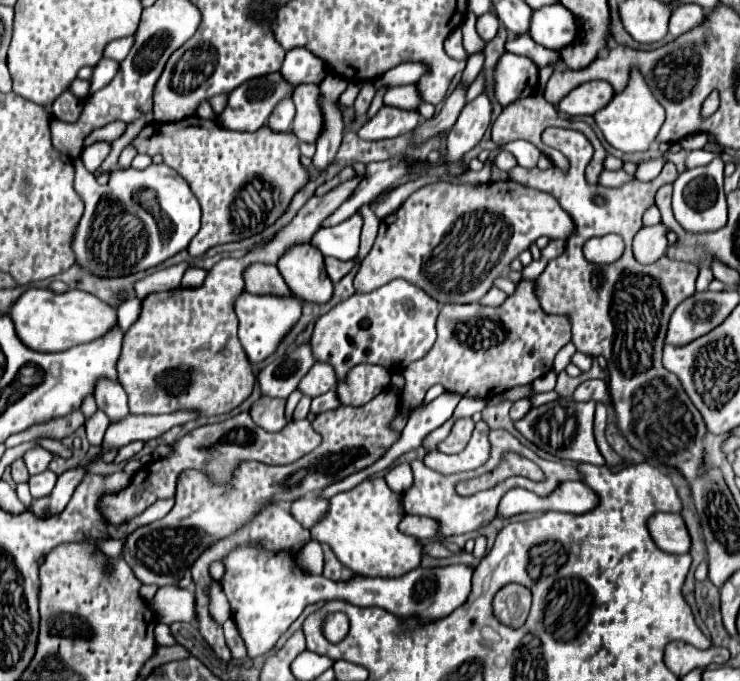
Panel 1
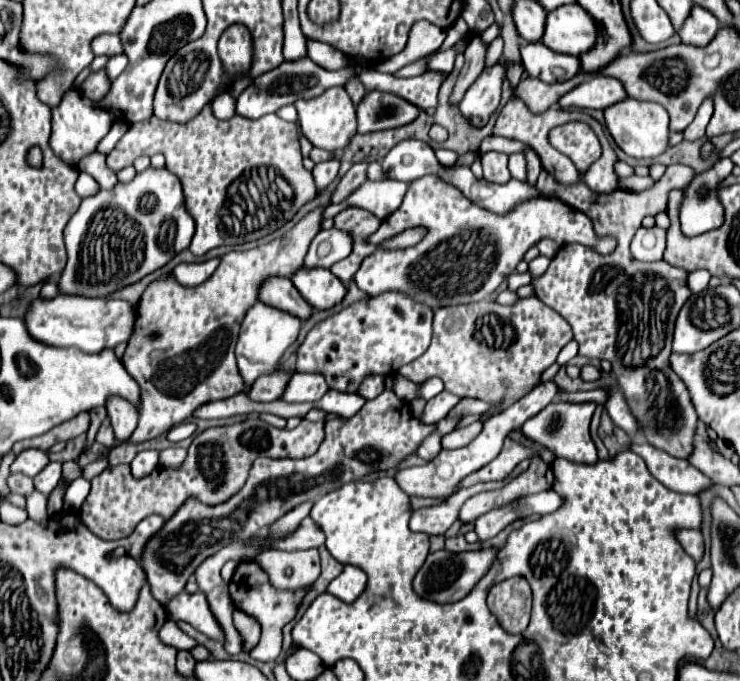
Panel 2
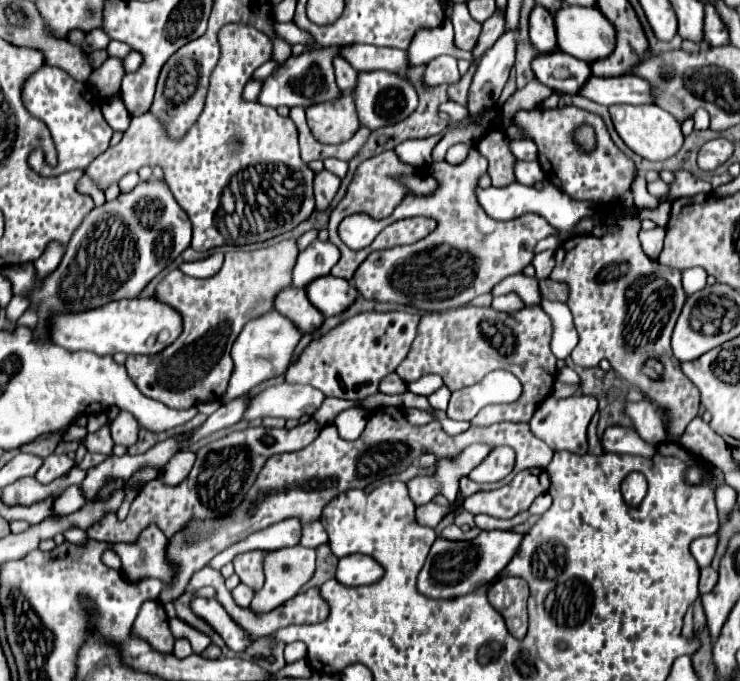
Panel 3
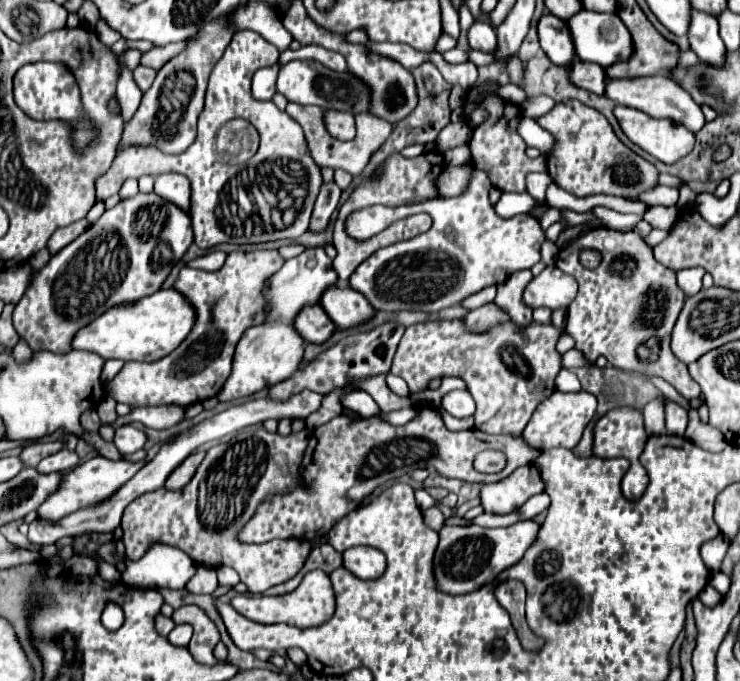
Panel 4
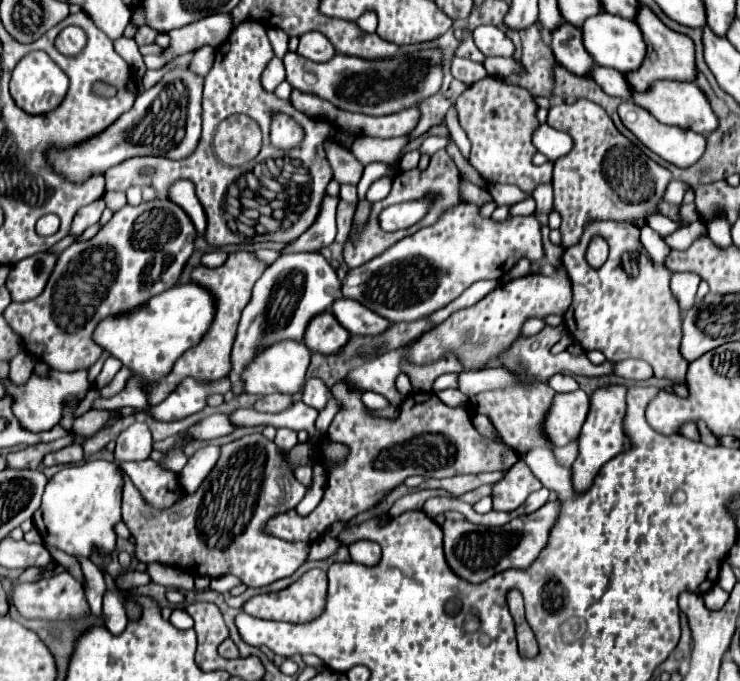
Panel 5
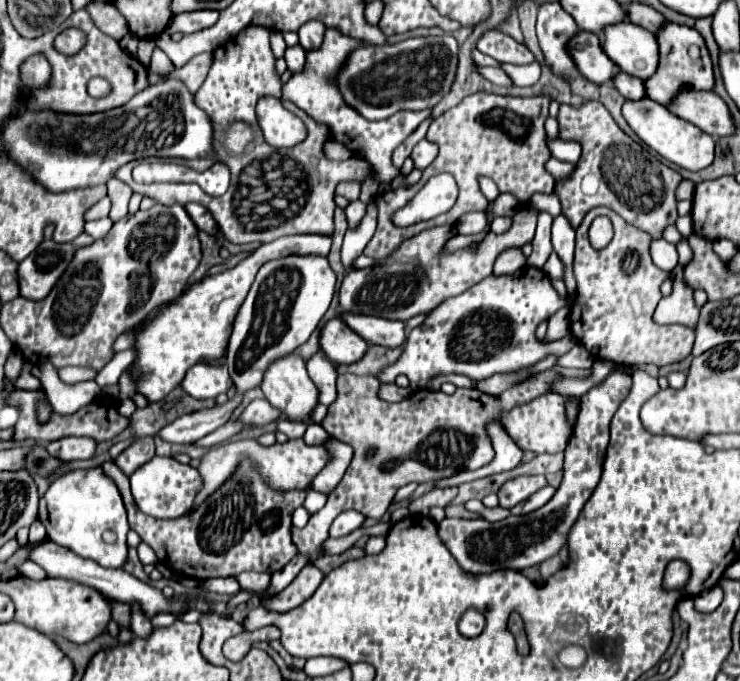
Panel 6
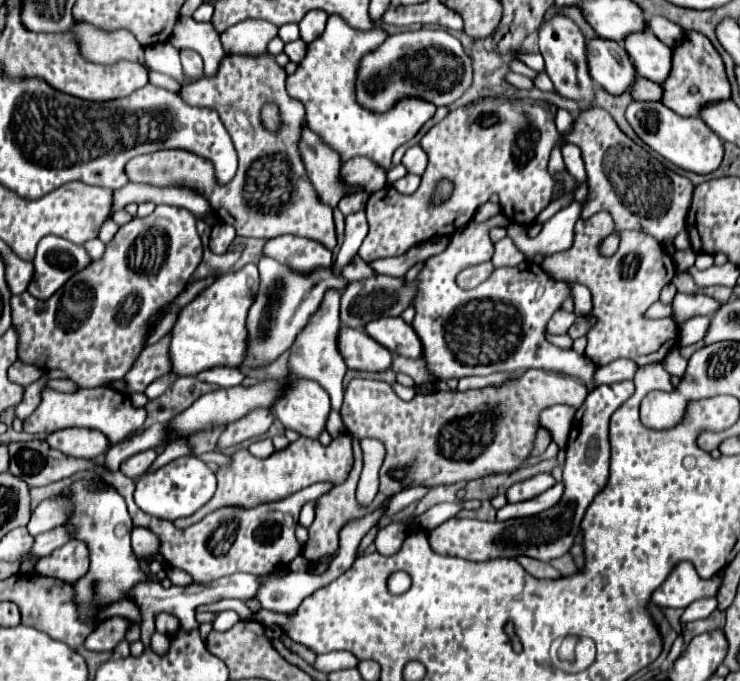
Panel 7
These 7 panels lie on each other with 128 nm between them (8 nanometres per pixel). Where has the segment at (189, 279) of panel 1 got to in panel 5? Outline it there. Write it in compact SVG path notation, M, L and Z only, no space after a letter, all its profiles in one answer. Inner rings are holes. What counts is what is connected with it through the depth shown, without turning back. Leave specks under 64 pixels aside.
M216 250L216 252L210 252L210 254L204 254L202 256L202 266L208 266L208 268L216 268L216 266L222 266L226 262L226 256L222 250Z

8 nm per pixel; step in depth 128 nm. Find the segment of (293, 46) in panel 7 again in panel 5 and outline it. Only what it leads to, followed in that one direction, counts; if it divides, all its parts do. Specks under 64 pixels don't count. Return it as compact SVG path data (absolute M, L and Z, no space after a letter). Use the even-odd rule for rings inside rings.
M420 50L414 56L398 56L392 60L362 60L354 56L336 56L330 62L312 62L296 52L284 56L286 80L292 88L304 94L316 94L322 100L332 102L336 108L346 112L360 112L368 116L384 116L410 106L420 100L434 96L442 84L442 66L438 50Z

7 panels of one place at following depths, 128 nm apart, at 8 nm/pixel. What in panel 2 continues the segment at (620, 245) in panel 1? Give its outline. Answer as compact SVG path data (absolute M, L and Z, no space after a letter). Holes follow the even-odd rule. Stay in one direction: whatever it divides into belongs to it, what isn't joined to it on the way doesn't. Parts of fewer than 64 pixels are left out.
M424 176L410 182L400 208L384 219L375 233L388 233L384 240L390 240L414 226L428 228L426 236L416 246L384 250L378 244L378 250L364 258L354 276L362 292L378 296L386 290L398 290L436 310L442 306L470 304L488 298L516 270L516 264L522 260L526 250L542 238L552 238L560 246L580 242L602 256L612 254L616 248L616 238L598 238L586 214L556 198L532 198L500 216L472 204L458 188L442 182L438 176Z

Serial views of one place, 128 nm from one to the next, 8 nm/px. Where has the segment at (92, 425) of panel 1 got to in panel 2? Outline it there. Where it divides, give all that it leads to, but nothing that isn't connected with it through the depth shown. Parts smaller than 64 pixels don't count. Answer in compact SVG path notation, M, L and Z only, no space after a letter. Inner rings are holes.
M108 420L102 422L102 426L100 426L98 434L96 434L96 442L104 444L104 446L108 446L108 444L112 446L112 444L114 444L114 432L112 432L112 426L110 426Z

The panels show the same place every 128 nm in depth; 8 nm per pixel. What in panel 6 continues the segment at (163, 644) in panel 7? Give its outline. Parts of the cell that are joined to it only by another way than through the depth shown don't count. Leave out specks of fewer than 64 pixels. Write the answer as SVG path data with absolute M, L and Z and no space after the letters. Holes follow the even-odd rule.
M131 604L131 631L138 637L146 638L152 632L151 622L144 616L139 604Z

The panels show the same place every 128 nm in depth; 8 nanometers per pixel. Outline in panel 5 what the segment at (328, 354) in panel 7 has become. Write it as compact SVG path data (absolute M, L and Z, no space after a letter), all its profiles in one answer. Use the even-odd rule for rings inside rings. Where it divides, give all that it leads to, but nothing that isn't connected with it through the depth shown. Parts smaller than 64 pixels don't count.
M312 378L312 380L306 382L300 400L302 400L306 406L310 406L310 408L322 410L322 408L326 406L328 398L330 398L330 390L328 390L328 386L326 386L322 380Z

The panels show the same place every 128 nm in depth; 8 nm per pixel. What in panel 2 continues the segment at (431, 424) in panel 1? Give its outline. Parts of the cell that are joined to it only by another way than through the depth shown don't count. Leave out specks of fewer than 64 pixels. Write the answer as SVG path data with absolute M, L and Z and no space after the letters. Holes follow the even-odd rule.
M446 390L440 392L438 396L434 396L432 400L426 402L426 406L424 406L422 414L420 414L420 422L422 422L422 424L436 424L436 422L440 422L442 418L448 416L448 412L450 412L458 402L460 402L458 396L446 392Z

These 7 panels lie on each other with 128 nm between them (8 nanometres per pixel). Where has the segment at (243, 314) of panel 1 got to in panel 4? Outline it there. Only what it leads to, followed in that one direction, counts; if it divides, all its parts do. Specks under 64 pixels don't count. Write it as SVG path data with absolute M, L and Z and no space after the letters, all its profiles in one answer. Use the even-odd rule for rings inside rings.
M258 324L250 326L236 346L236 356L232 364L232 374L228 376L224 388L218 394L220 402L230 402L238 398L246 398L270 384L286 380L300 368L300 360L304 354L304 340L294 328L288 324Z

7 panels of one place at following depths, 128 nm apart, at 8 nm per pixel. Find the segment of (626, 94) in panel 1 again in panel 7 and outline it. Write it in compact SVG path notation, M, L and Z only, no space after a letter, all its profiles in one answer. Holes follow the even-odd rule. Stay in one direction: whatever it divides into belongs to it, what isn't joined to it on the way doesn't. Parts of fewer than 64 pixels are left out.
M630 102L630 106L626 108L626 120L654 152L658 152L672 164L680 166L682 170L710 174L722 162L724 156L722 140L700 118L676 116L676 112L668 110L662 102Z

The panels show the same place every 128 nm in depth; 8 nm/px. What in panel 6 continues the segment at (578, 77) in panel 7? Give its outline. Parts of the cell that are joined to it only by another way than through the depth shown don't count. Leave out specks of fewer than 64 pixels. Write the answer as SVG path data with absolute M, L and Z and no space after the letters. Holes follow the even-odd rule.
M544 2L538 10L536 32L546 64L554 70L554 74L566 76L566 72L574 68L574 62L566 50L568 40L578 32L574 18L562 10L560 2Z

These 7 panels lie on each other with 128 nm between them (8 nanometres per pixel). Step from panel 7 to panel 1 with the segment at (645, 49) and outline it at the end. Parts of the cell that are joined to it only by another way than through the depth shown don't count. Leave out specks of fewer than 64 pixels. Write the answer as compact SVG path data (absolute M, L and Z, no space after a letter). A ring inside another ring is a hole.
M552 4L532 12L532 24L528 28L528 34L534 42L550 50L560 50L576 40L578 26L576 18L564 6Z

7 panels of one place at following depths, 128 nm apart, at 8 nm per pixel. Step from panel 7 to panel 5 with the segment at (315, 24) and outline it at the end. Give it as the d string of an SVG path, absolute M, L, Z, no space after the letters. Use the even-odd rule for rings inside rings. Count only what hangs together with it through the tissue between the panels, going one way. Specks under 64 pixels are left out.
M308 32L300 38L300 46L296 50L300 56L314 60L314 62L328 62L336 56L330 40L320 32Z

